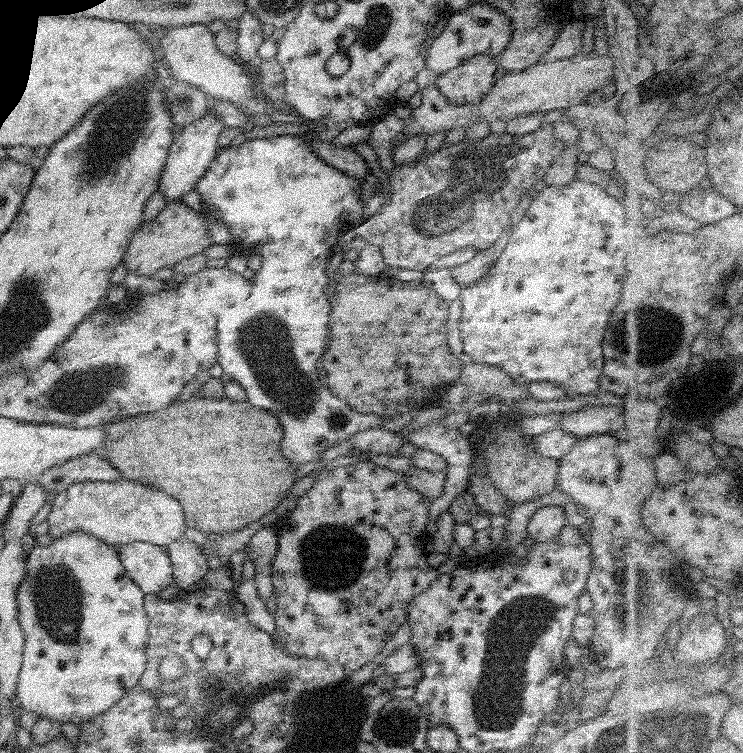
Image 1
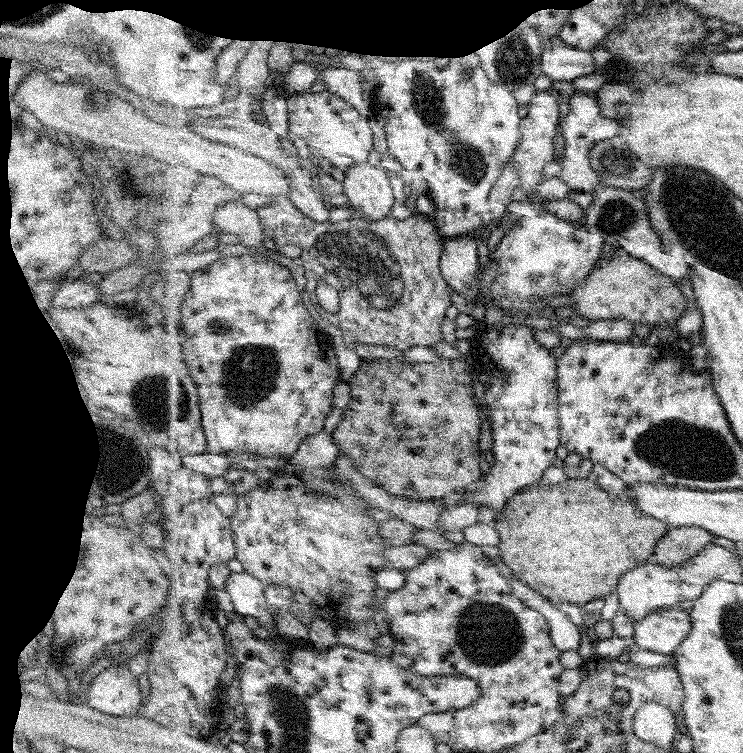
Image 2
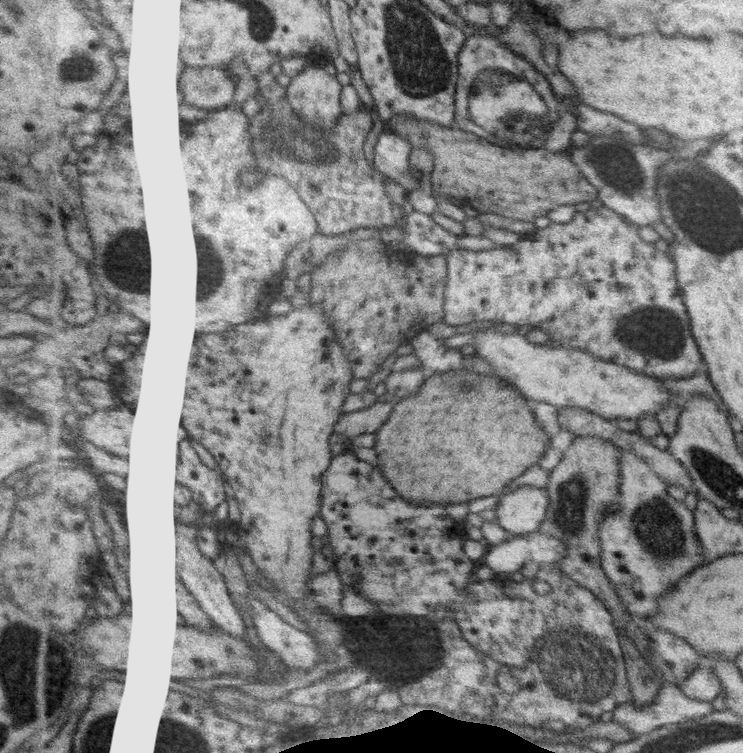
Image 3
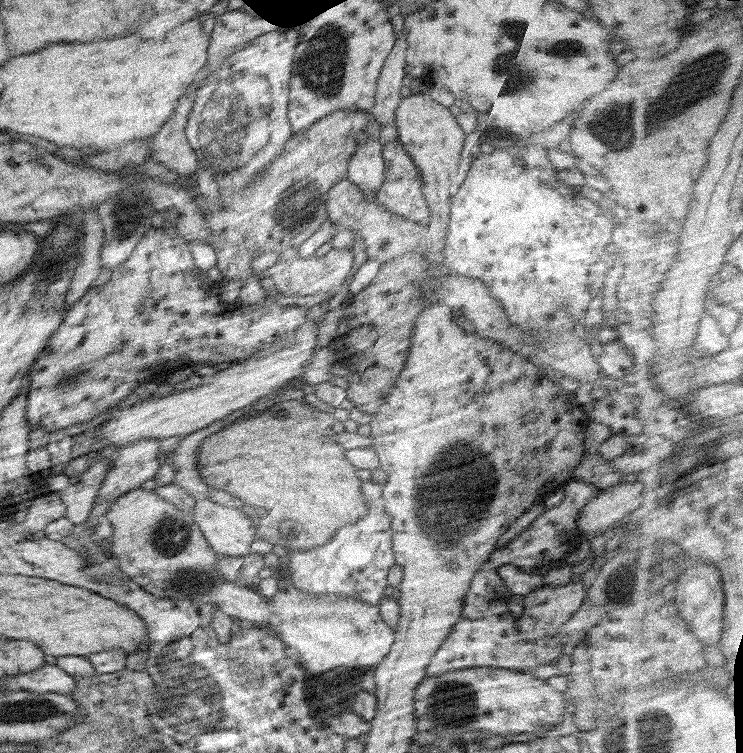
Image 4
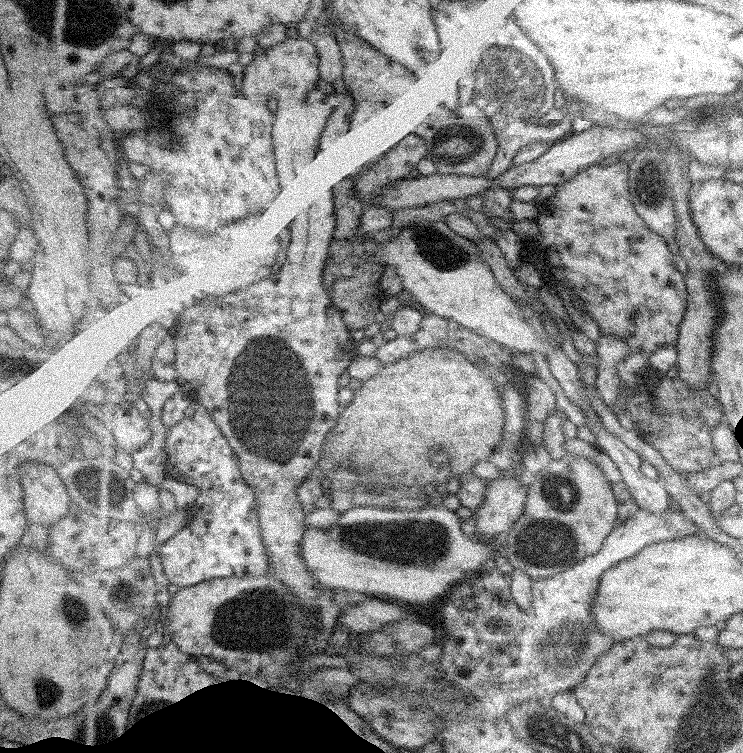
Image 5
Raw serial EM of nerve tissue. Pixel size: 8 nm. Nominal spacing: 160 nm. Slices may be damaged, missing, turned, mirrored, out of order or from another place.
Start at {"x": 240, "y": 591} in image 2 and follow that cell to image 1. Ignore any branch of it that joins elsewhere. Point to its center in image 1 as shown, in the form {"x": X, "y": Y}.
{"x": 544, "y": 525}

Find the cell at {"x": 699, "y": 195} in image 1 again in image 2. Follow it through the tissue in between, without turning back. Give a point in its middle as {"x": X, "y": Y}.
{"x": 75, "y": 295}

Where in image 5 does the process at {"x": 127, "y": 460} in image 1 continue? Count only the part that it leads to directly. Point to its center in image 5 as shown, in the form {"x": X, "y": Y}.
{"x": 425, "y": 417}

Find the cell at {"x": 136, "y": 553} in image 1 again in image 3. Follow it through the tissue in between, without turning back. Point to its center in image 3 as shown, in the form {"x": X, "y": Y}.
{"x": 544, "y": 549}

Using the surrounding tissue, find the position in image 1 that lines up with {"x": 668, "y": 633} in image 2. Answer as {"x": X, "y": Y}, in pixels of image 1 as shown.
{"x": 149, "y": 578}

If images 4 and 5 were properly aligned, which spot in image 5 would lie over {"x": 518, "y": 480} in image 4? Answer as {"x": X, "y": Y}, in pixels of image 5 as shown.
{"x": 216, "y": 389}

